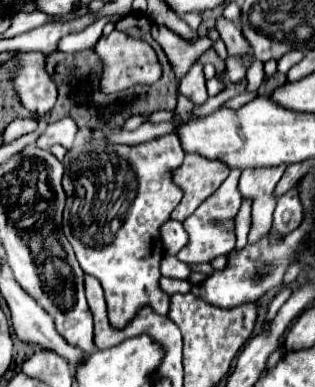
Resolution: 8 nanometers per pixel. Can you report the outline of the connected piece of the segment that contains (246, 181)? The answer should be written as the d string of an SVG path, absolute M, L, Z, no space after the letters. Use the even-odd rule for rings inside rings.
M273 166L273 168L257 168L257 170L243 170L239 180L239 192L245 198L253 200L251 210L251 226L249 231L249 242L257 244L272 227L273 190L277 182L281 180L287 166Z

